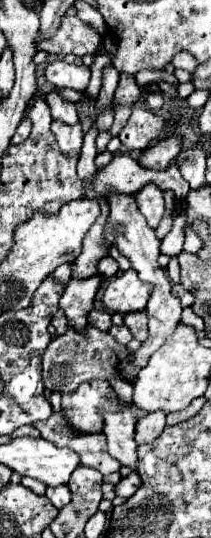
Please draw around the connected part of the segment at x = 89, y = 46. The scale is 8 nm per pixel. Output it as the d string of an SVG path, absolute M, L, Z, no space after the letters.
M62 16L60 28L50 38L42 34L36 40L36 48L48 54L96 54L102 46L102 36L96 34L88 24L80 22L76 16Z

